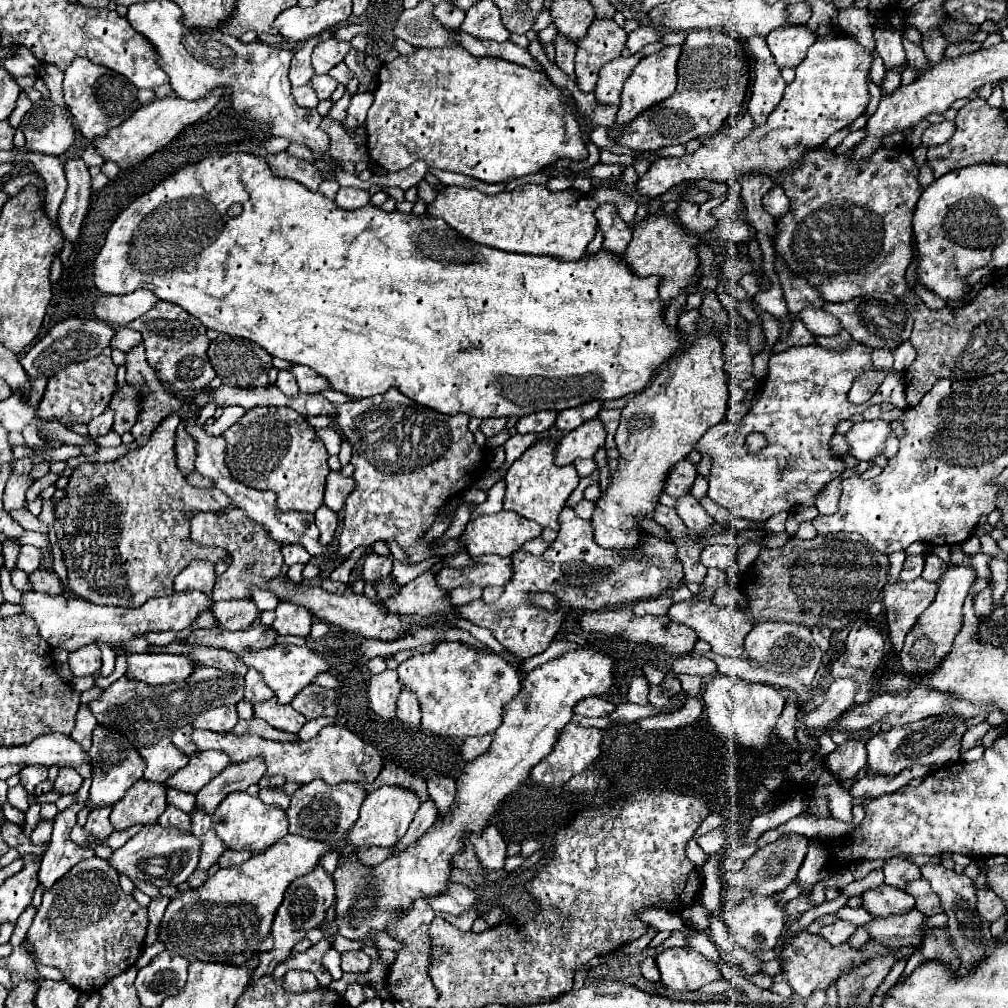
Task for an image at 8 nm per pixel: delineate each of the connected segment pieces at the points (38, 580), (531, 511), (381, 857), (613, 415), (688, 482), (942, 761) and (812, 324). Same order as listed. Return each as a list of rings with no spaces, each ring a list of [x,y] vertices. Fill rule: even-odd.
[[[38,568],[30,574],[30,584],[36,592],[46,592],[50,596],[58,596],[58,594],[64,592],[60,578],[54,572],[48,572],[48,570],[42,570],[42,568]]]
[[[538,440],[534,446],[530,446],[508,470],[506,474],[506,496],[504,496],[504,510],[518,512],[520,516],[540,524],[542,528],[558,530],[558,516],[568,500],[568,496],[578,486],[578,472],[574,466],[556,466],[554,454],[556,454],[556,440]]]
[[[370,846],[370,848],[360,848],[358,850],[358,856],[364,864],[368,866],[376,866],[380,862],[384,862],[388,856],[392,856],[394,848],[376,848],[376,846]]]
[[[602,408],[602,410],[598,412],[598,418],[604,422],[606,432],[608,432],[606,448],[616,448],[616,444],[614,444],[614,434],[616,434],[616,428],[618,428],[618,422],[620,422],[620,410],[606,410],[606,408]]]
[[[682,460],[678,462],[678,466],[670,472],[670,476],[666,478],[664,484],[664,492],[678,498],[684,496],[686,492],[692,490],[692,484],[696,480],[696,466],[690,460]]]
[[[952,710],[938,714],[938,716],[918,720],[918,722],[912,722],[912,724],[896,726],[890,732],[880,732],[866,742],[868,766],[870,766],[868,774],[896,776],[904,768],[910,768],[914,764],[938,766],[938,768],[954,764],[960,758],[962,732],[966,732],[966,720]]]
[[[804,308],[800,314],[800,320],[804,326],[814,334],[814,336],[834,336],[840,332],[838,320],[830,316],[824,310],[814,310],[814,308]]]

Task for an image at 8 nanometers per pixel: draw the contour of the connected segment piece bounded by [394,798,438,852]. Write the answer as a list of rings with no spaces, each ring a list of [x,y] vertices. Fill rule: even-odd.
[[[428,798],[428,800],[418,808],[418,812],[416,812],[416,816],[414,816],[414,820],[412,820],[408,832],[406,832],[406,836],[394,846],[396,852],[402,852],[402,850],[406,850],[410,844],[414,844],[414,842],[436,822],[436,818],[438,818],[438,808],[436,808],[434,800]]]

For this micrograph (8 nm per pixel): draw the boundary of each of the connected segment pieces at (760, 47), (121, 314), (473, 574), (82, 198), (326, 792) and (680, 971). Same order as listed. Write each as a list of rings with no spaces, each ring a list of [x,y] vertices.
[[[760,36],[748,38],[746,47],[755,63],[754,83],[752,83],[752,96],[748,102],[748,112],[754,120],[754,126],[762,126],[766,124],[768,114],[782,100],[786,82],[780,76],[780,68],[774,64],[774,56],[770,56],[770,50],[764,38]]]
[[[136,290],[124,296],[102,296],[94,304],[94,316],[112,326],[124,326],[146,314],[158,302],[150,290]]]
[[[472,556],[474,566],[466,568],[442,568],[436,574],[438,586],[454,590],[458,586],[504,586],[512,576],[512,560],[502,556]]]
[[[81,158],[69,159],[64,167],[67,190],[60,206],[60,230],[72,242],[78,242],[80,226],[88,212],[91,196],[91,175]]]
[[[312,780],[310,784],[304,784],[292,794],[290,808],[286,810],[290,820],[290,834],[320,840],[330,846],[332,842],[346,842],[346,834],[352,828],[352,824],[358,820],[358,812],[364,798],[366,798],[366,790],[360,784],[342,782],[336,786],[328,786],[322,780]]]
[[[690,948],[664,950],[656,956],[656,964],[662,972],[662,984],[670,990],[694,992],[724,978],[718,964]]]

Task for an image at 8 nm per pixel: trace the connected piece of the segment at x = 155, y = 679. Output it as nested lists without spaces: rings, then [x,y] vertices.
[[[130,654],[126,678],[146,682],[146,684],[170,684],[174,680],[184,680],[194,670],[192,660],[176,654]]]

